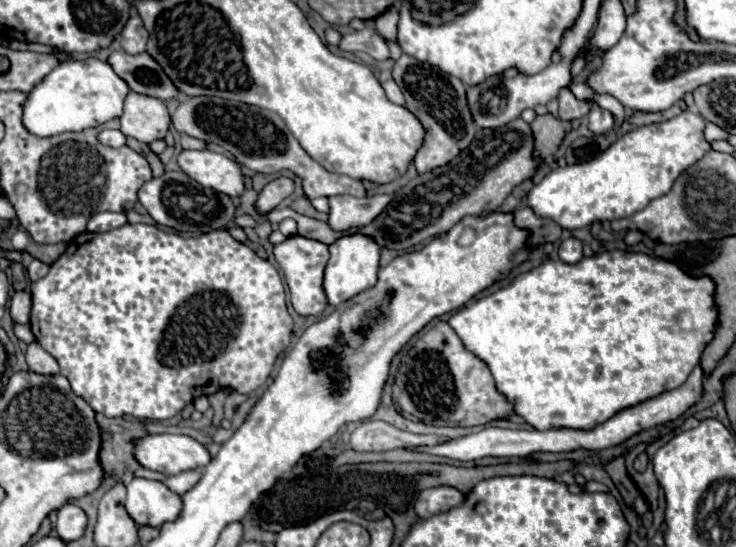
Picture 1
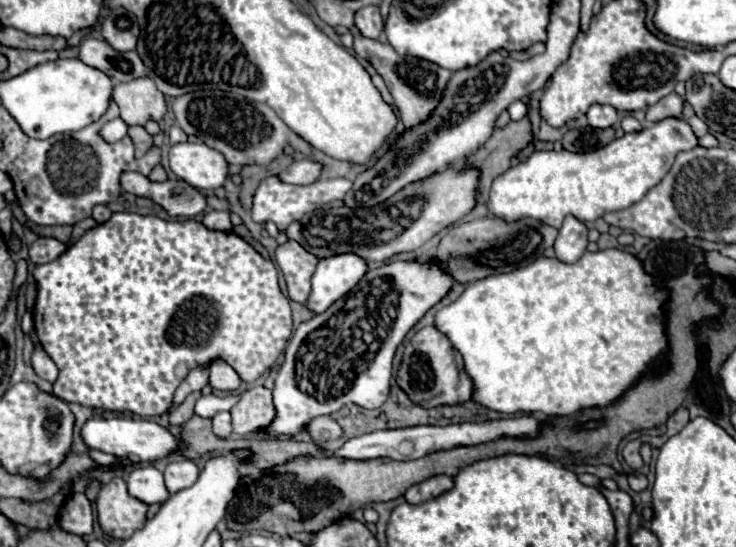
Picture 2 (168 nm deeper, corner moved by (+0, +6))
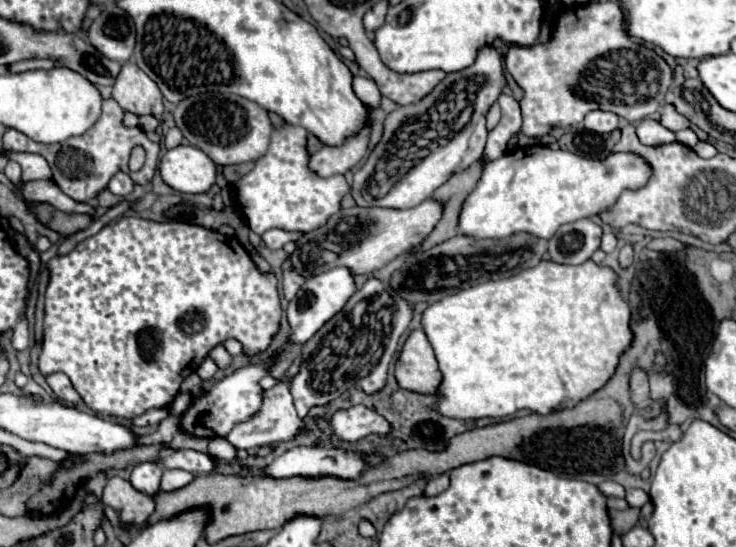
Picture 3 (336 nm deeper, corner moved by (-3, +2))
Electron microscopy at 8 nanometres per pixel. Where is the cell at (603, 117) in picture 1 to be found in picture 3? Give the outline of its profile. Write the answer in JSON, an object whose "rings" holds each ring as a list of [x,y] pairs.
{"rings":[[[593,110],[585,116],[583,124],[587,130],[593,132],[613,132],[619,126],[619,116],[605,110]]]}

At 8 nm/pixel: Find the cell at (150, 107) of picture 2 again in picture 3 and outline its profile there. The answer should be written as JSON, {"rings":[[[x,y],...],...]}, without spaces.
{"rings":[[[133,62],[121,66],[119,76],[113,84],[113,98],[125,112],[141,114],[163,114],[163,96],[157,84]]]}

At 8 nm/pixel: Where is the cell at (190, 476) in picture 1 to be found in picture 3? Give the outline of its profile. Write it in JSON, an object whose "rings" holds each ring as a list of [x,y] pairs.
{"rings":[[[163,470],[163,478],[161,478],[161,490],[171,492],[175,488],[183,488],[187,486],[195,476],[191,472],[185,470]]]}

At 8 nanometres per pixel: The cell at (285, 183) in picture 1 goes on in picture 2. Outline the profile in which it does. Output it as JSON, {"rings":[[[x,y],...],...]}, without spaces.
{"rings":[[[300,160],[290,164],[278,178],[286,184],[312,184],[320,174],[320,164],[314,160]]]}

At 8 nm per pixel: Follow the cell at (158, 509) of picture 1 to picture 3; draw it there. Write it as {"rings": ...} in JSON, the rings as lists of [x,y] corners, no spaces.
{"rings":[[[141,462],[133,468],[131,472],[131,484],[135,490],[147,494],[147,496],[155,496],[155,492],[159,492],[159,480],[161,480],[163,468],[159,468],[159,464],[155,462]]]}

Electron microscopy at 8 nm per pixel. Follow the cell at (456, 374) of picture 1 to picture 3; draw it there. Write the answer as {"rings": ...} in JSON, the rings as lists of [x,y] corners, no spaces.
{"rings":[[[411,330],[395,366],[395,378],[401,388],[435,394],[441,378],[435,378],[435,354],[423,330]]]}

